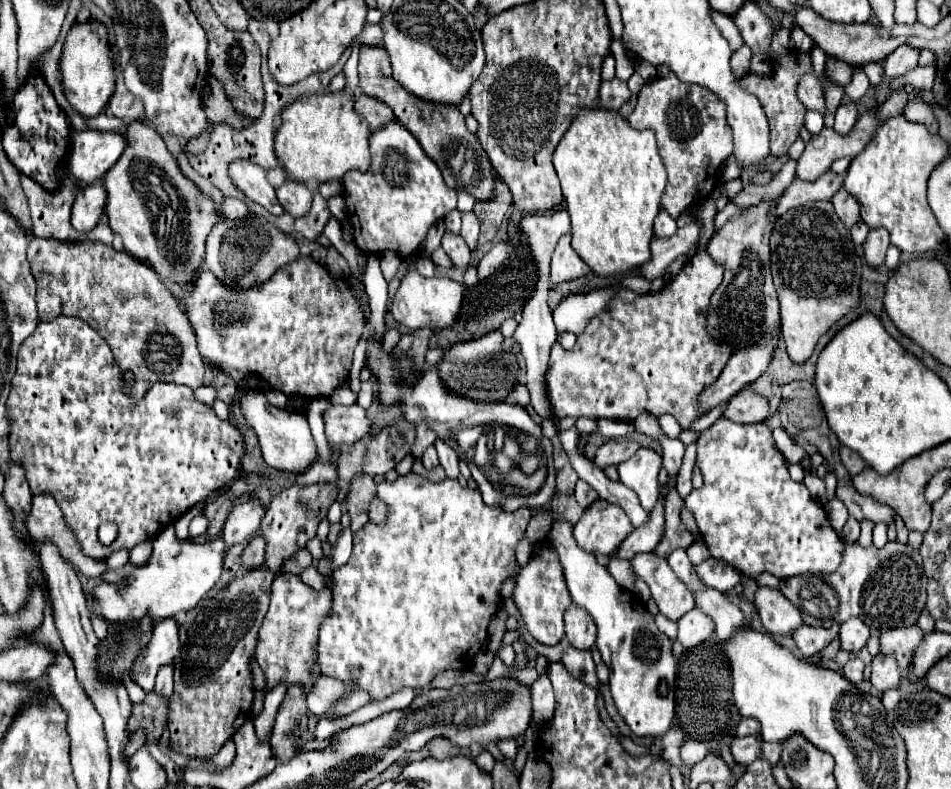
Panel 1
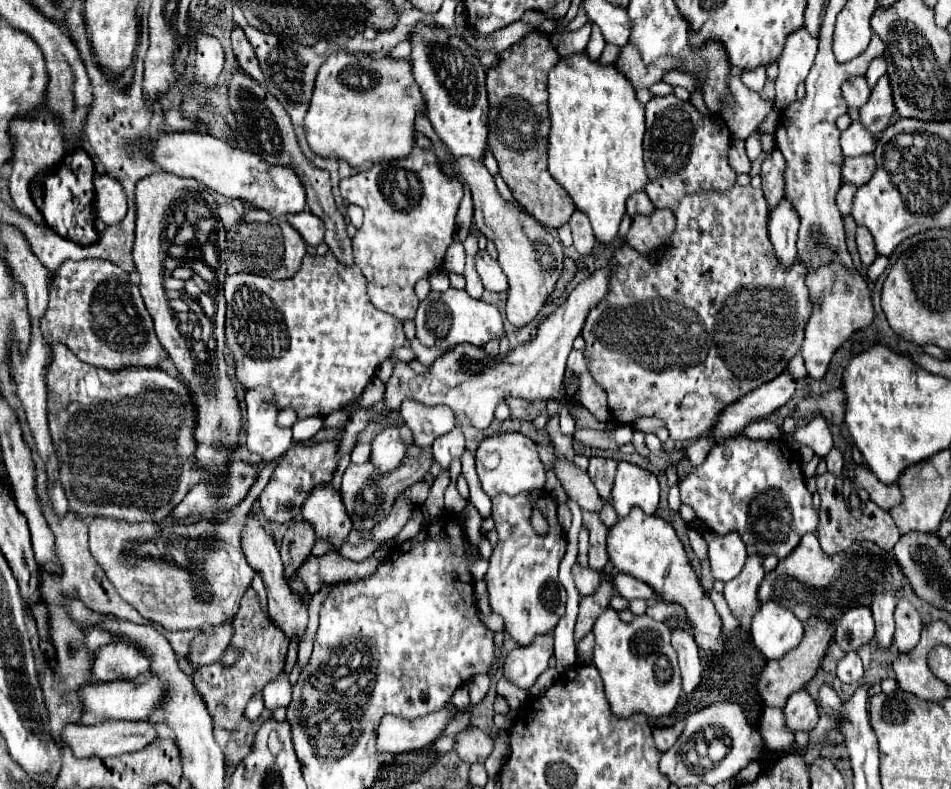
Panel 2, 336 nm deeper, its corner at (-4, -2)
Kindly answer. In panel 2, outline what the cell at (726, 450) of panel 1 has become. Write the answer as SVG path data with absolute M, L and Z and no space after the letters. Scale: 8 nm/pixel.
M739 435L711 447L705 463L679 481L679 491L681 501L695 509L707 529L715 533L737 531L761 555L785 559L805 533L815 533L819 523L811 493L805 487L801 461L781 439L763 441Z

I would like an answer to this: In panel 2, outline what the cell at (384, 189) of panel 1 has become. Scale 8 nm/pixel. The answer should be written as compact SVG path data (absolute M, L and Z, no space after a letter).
M415 147L405 159L383 161L367 171L359 171L357 175L343 179L341 195L347 199L347 203L363 209L363 225L353 237L353 257L367 279L367 295L371 303L399 321L413 321L419 305L419 299L415 297L415 283L441 269L445 251L453 243L451 237L455 229L455 215L463 197L461 183L441 169L433 151Z

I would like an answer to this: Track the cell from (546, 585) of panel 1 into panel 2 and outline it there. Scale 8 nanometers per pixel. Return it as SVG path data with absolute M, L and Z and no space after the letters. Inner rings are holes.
M499 493L491 499L491 517L495 521L497 545L489 557L489 569L485 573L489 607L499 613L505 621L505 631L519 643L529 645L535 635L543 635L555 629L557 621L565 613L565 587L557 579L559 563L565 555L567 541L561 525L557 523L557 501L551 495L541 495L531 501L529 493L519 493L515 497ZM537 505L549 521L549 533L545 537L537 535L529 523L531 509Z

